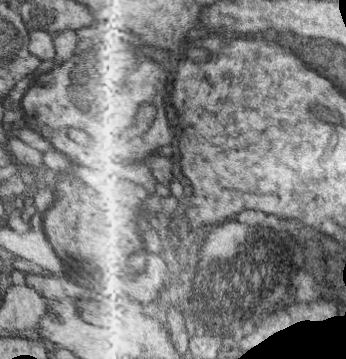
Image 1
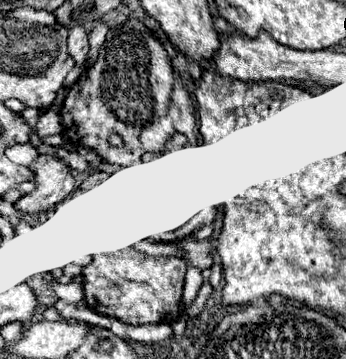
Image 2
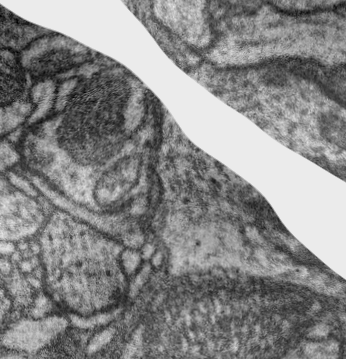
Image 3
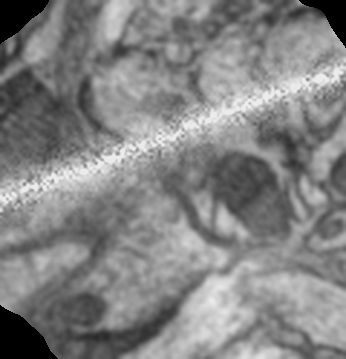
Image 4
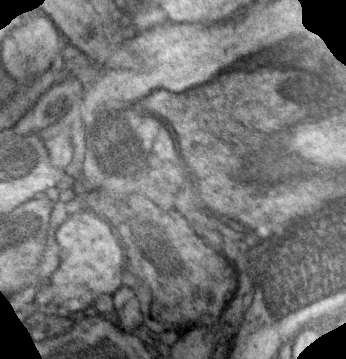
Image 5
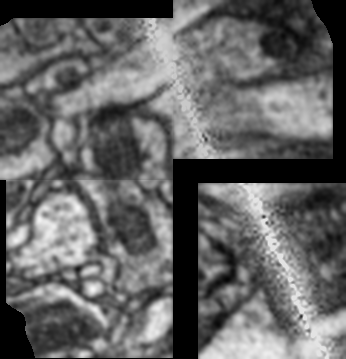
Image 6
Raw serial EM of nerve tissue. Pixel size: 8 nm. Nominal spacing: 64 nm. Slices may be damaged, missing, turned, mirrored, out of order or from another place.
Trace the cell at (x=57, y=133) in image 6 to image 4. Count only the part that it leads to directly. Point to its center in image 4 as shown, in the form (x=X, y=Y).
(x=314, y=196)

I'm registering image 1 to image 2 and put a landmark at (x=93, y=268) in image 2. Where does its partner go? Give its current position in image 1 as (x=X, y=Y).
(x=53, y=215)

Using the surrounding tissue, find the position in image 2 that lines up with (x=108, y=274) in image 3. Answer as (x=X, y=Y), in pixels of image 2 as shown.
(x=165, y=293)

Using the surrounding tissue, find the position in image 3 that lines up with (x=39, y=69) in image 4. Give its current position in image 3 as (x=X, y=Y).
(x=132, y=350)

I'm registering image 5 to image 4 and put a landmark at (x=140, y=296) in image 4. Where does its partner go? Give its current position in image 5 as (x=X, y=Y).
(x=245, y=91)

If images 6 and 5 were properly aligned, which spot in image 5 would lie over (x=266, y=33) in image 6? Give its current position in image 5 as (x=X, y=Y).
(x=280, y=80)

